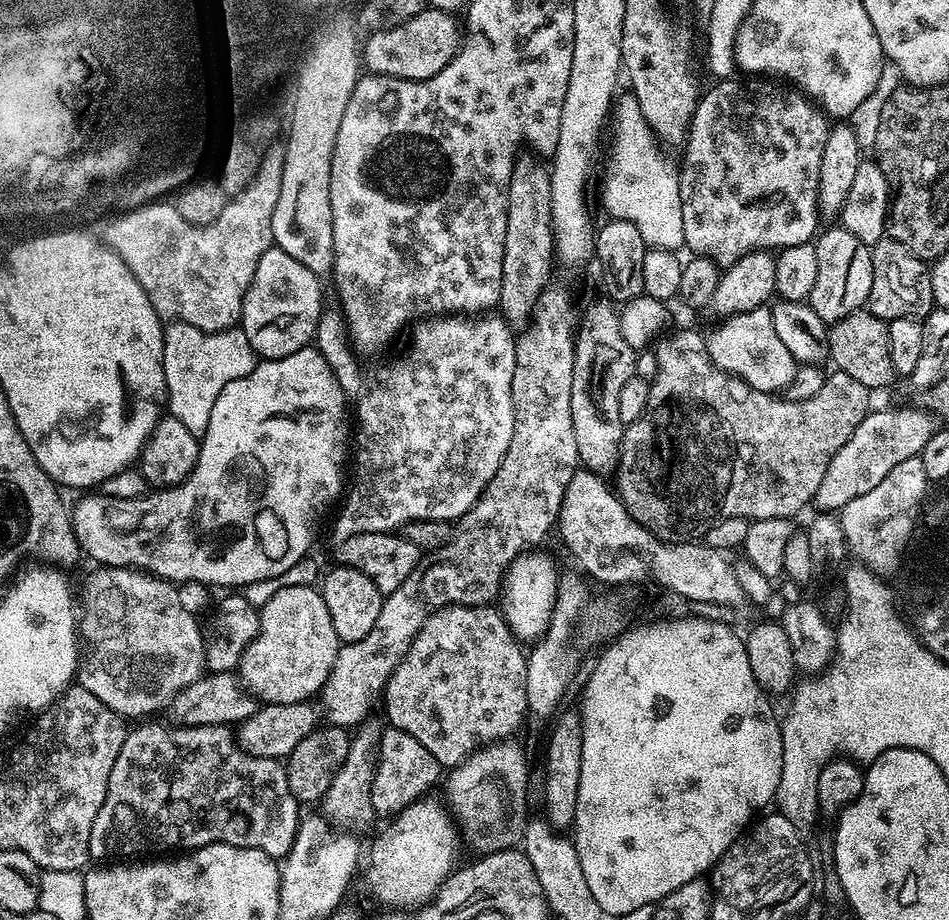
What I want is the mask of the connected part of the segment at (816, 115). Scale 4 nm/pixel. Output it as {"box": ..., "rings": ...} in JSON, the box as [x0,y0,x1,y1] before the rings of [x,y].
{"box":[678,78,830,266],"rings":[[[772,78],[736,79],[717,79],[716,85],[709,92],[707,89],[701,95],[692,115],[692,127],[688,129],[686,137],[688,153],[684,156],[684,169],[681,167],[678,172],[680,201],[682,202],[682,230],[684,231],[684,243],[687,251],[690,250],[689,253],[695,254],[697,257],[709,257],[719,266],[738,262],[738,258],[742,258],[751,252],[783,250],[790,246],[807,244],[817,235],[816,219],[821,219],[822,216],[818,207],[820,202],[820,171],[822,170],[822,152],[826,150],[826,138],[830,127],[829,117],[795,86],[777,82]]]}

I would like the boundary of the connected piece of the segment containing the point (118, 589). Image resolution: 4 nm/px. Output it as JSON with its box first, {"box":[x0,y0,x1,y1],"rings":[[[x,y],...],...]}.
{"box":[78,566,206,718],"rings":[[[103,566],[95,569],[97,572],[88,580],[88,594],[84,600],[82,598],[82,659],[78,665],[78,680],[98,702],[110,706],[119,716],[131,718],[131,716],[140,716],[136,718],[148,718],[151,712],[160,712],[167,704],[171,705],[176,697],[184,688],[190,686],[195,680],[201,679],[205,675],[206,665],[204,662],[204,633],[202,624],[192,617],[190,609],[184,605],[184,600],[179,596],[177,585],[168,580],[161,580],[159,576],[151,575],[147,572],[141,572],[135,568],[105,568]]]}

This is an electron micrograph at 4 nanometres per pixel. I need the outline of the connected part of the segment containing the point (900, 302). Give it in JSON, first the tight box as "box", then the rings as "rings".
{"box":[867,238,932,320],"rings":[[[885,238],[871,245],[872,285],[868,295],[867,311],[873,312],[880,320],[894,318],[923,318],[932,313],[932,274],[929,265],[919,260],[902,242]]]}

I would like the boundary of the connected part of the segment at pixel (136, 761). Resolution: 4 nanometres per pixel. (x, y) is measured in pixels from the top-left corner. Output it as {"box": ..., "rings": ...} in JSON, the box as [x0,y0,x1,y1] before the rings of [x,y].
{"box":[88,722,302,861],"rings":[[[152,722],[137,723],[140,725],[129,731],[122,742],[118,762],[114,762],[114,770],[110,770],[106,802],[102,802],[102,810],[98,810],[98,818],[94,818],[94,830],[90,830],[88,854],[93,861],[136,858],[139,852],[160,854],[163,848],[195,850],[211,844],[260,848],[273,858],[287,856],[302,816],[296,813],[298,801],[290,794],[286,767],[280,760],[250,754],[238,743],[237,733],[226,724],[167,728],[164,724],[148,723]]]}

